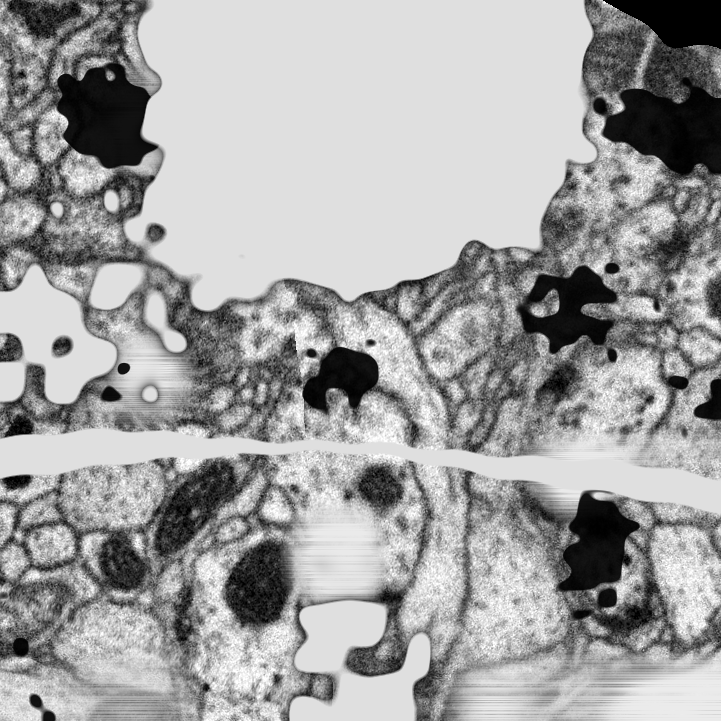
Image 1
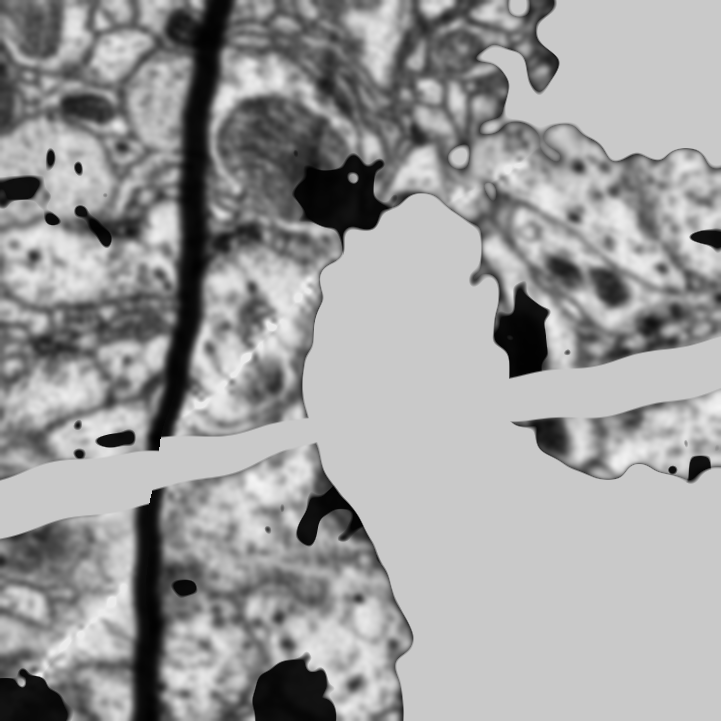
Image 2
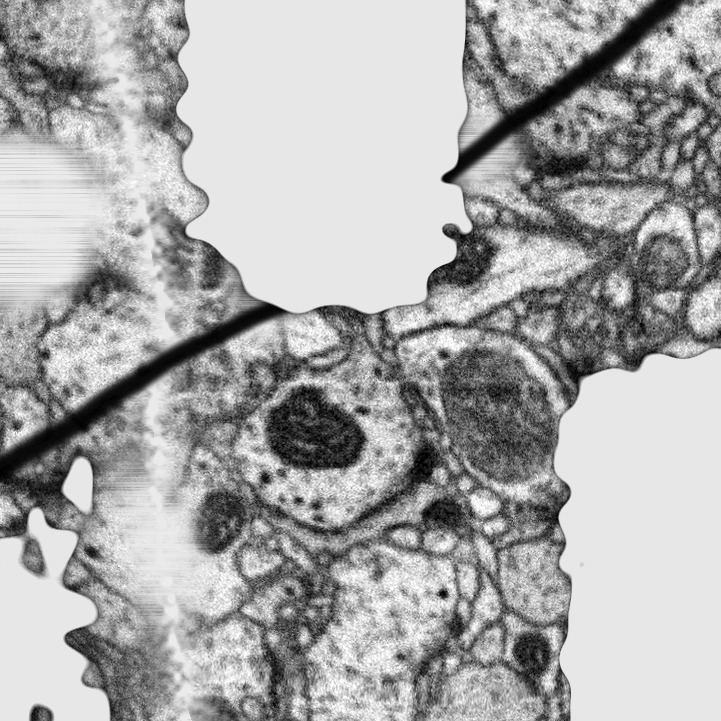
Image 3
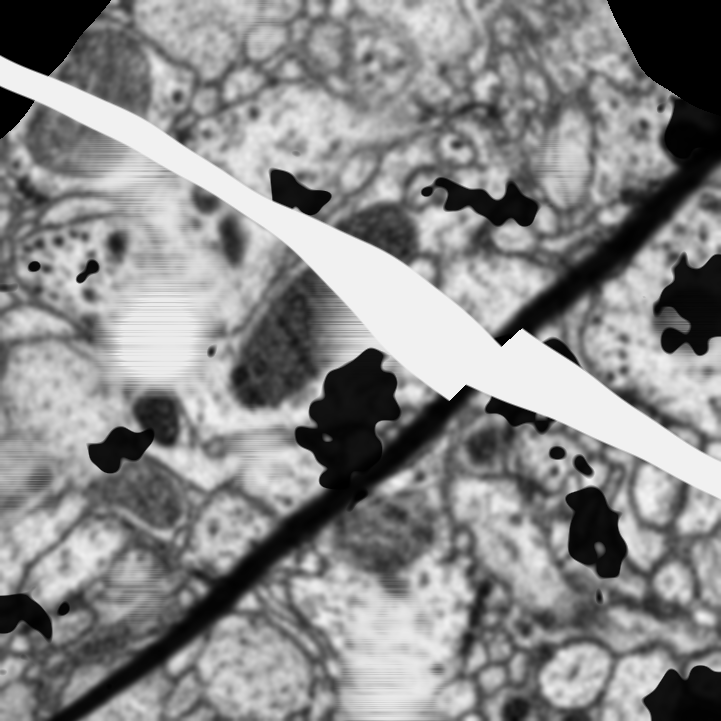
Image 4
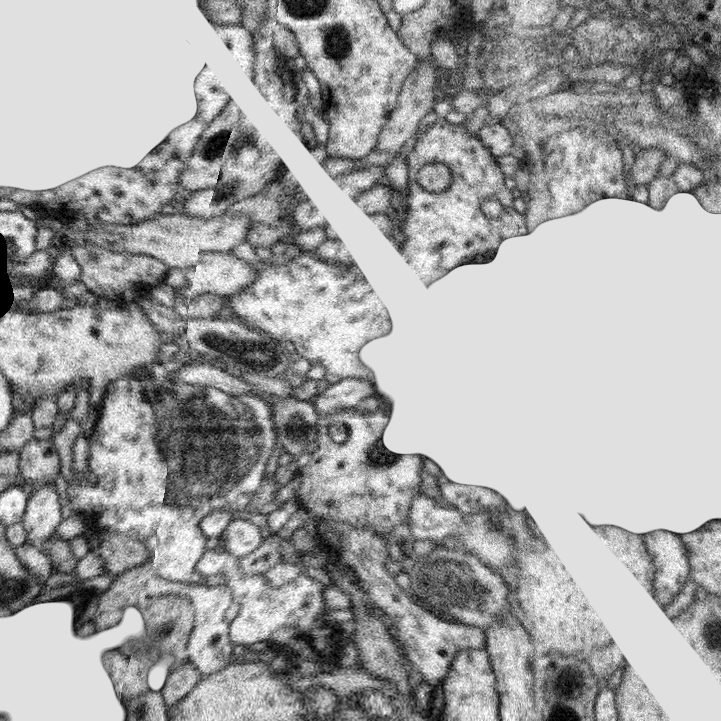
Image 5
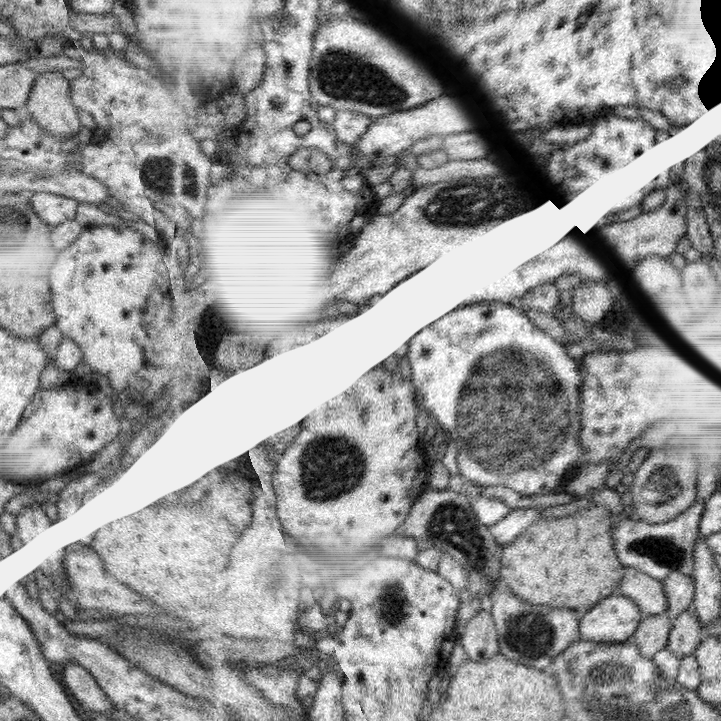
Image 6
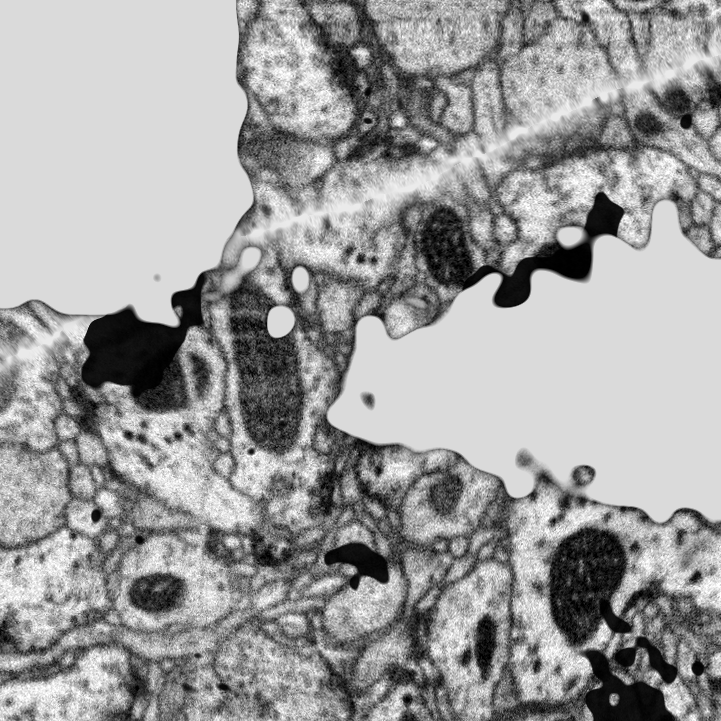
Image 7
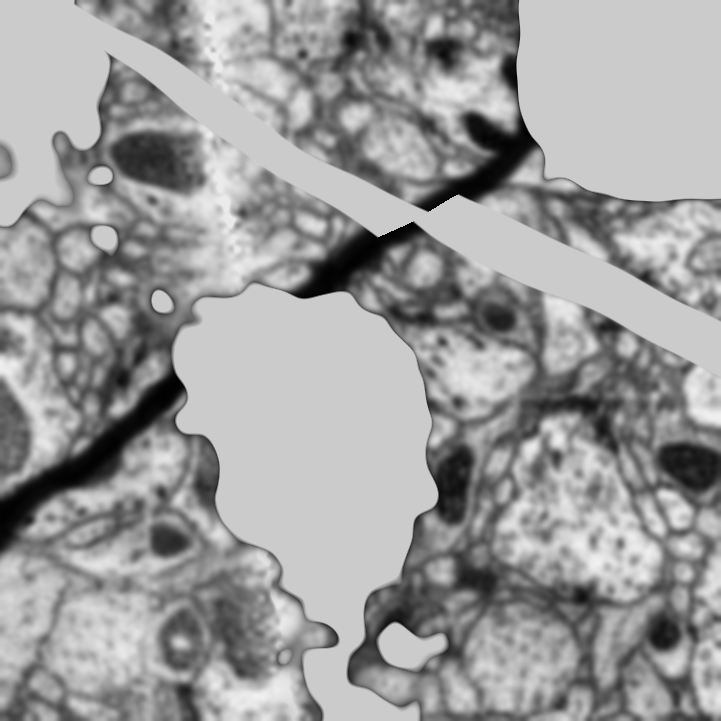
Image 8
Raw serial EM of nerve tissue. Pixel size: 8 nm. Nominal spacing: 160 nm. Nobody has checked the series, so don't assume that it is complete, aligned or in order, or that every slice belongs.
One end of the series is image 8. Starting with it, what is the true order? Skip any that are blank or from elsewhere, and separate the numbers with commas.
8, 7, 4, 5, 2, 3, 6, 1

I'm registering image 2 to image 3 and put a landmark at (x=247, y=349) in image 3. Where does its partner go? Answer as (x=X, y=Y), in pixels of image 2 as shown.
(x=312, y=478)

